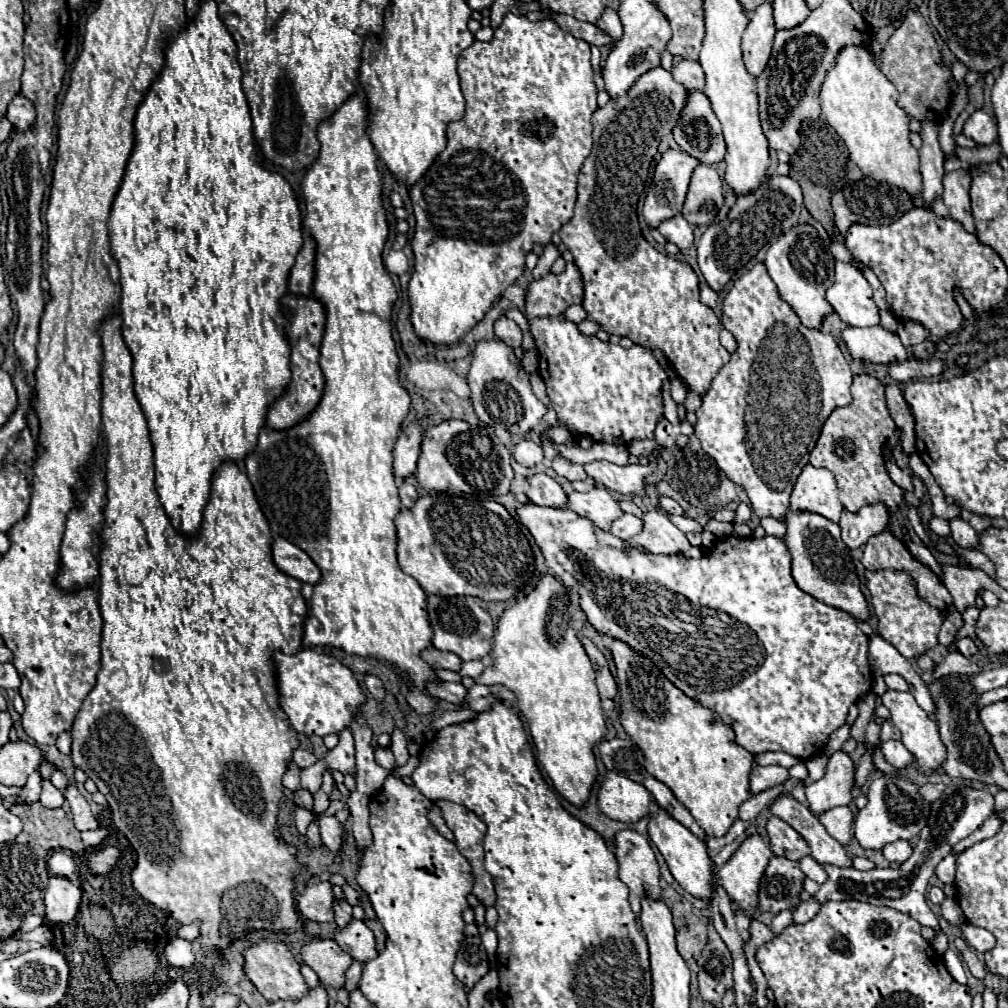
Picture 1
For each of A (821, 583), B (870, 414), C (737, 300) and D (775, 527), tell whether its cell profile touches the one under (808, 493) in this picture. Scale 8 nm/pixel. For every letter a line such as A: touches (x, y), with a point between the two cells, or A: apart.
A: touches (815, 513)
B: touches (835, 481)
C: touches (794, 485)
D: apart

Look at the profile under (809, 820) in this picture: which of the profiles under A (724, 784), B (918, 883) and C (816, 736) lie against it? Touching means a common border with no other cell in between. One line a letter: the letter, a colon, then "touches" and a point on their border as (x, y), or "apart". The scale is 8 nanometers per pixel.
A: apart
B: touches (837, 866)
C: apart

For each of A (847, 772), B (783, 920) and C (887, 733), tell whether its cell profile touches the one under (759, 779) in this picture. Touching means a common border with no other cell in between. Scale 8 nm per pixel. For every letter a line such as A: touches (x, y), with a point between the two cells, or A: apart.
A: apart
B: apart
C: apart

